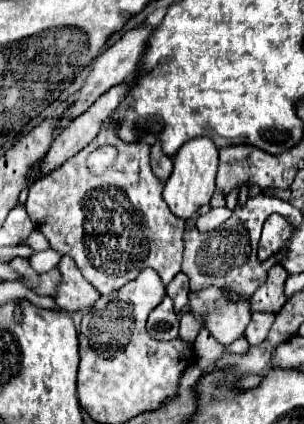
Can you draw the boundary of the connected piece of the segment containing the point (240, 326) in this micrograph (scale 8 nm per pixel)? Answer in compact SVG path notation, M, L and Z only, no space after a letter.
M217 287L191 293L189 309L205 319L207 331L223 345L231 345L237 337L241 337L251 319L249 301L225 301Z

